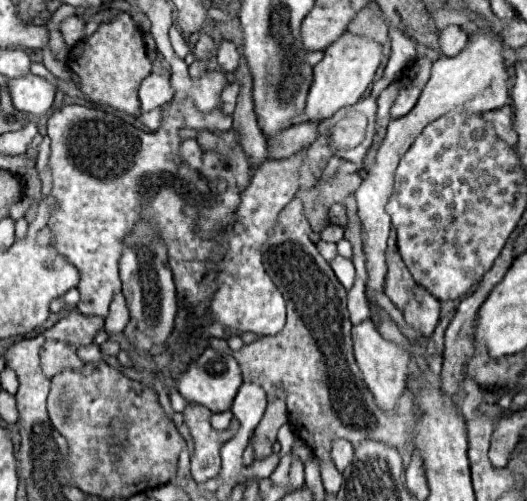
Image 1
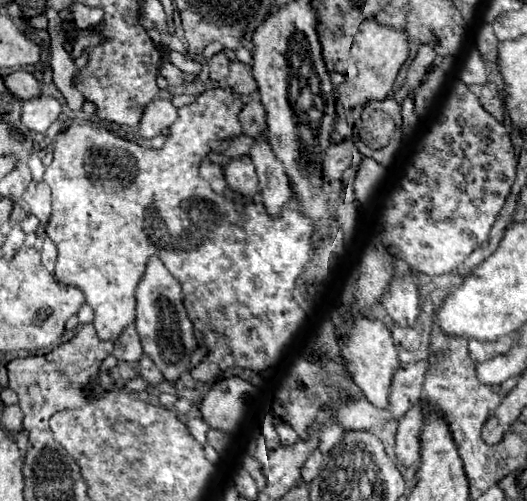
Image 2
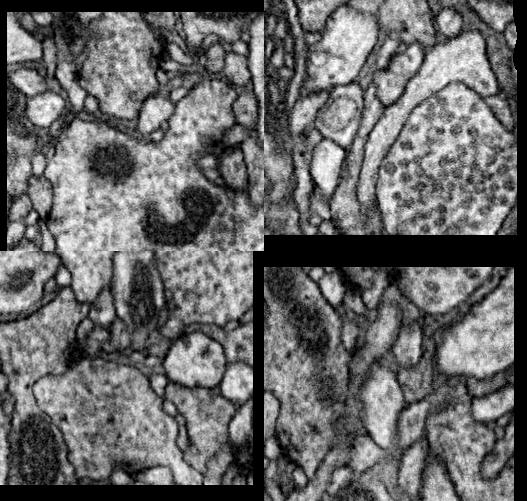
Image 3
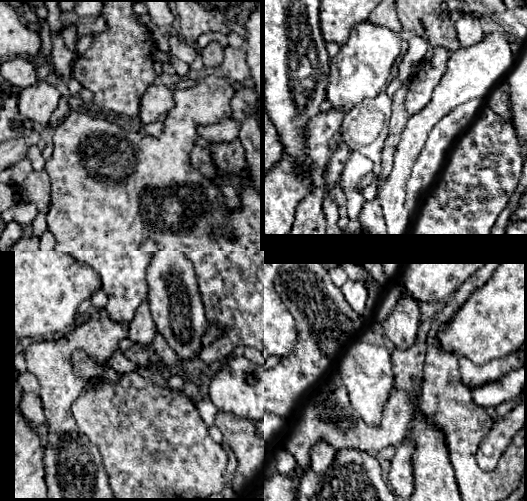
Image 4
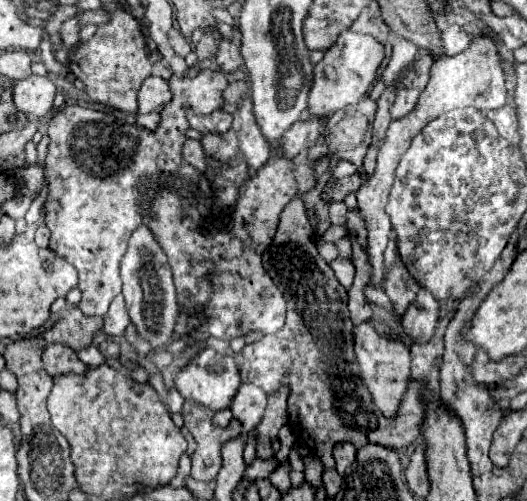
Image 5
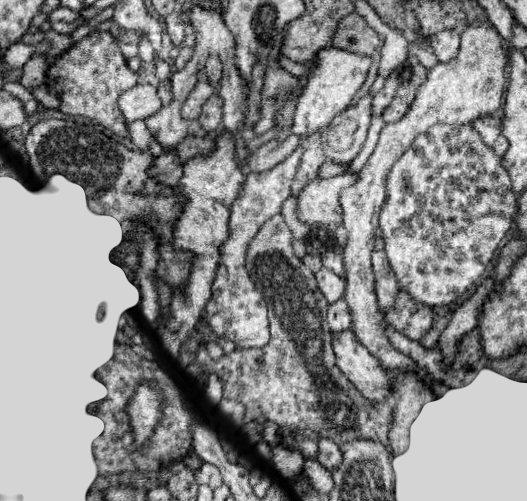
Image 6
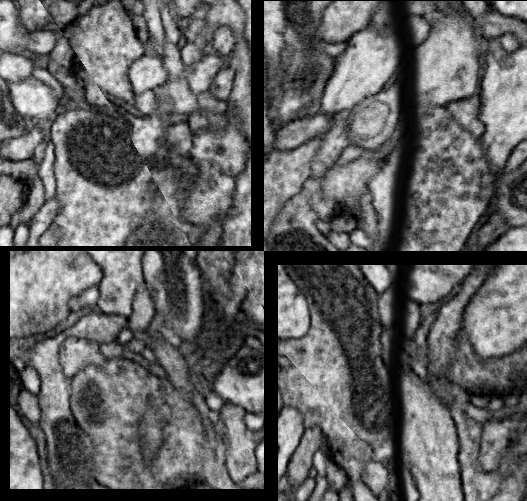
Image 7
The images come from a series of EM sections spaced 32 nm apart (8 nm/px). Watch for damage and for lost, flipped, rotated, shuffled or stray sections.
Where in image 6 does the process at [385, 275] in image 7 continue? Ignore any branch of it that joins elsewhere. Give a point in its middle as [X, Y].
[332, 287]

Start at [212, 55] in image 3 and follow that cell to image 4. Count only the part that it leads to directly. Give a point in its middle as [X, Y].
[213, 56]

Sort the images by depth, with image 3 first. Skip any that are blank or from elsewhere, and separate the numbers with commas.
3, 2, 4, 5, 1, 7, 6

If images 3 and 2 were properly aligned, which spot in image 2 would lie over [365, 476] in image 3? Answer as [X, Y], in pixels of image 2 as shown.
[361, 436]

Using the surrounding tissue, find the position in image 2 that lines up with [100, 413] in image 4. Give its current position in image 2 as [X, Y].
[79, 425]

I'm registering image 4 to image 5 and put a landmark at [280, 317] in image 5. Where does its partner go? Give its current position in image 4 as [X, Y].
[293, 342]

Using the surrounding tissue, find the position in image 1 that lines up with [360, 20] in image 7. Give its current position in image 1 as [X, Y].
[334, 30]

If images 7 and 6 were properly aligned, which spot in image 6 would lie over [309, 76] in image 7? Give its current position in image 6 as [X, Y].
[280, 95]

